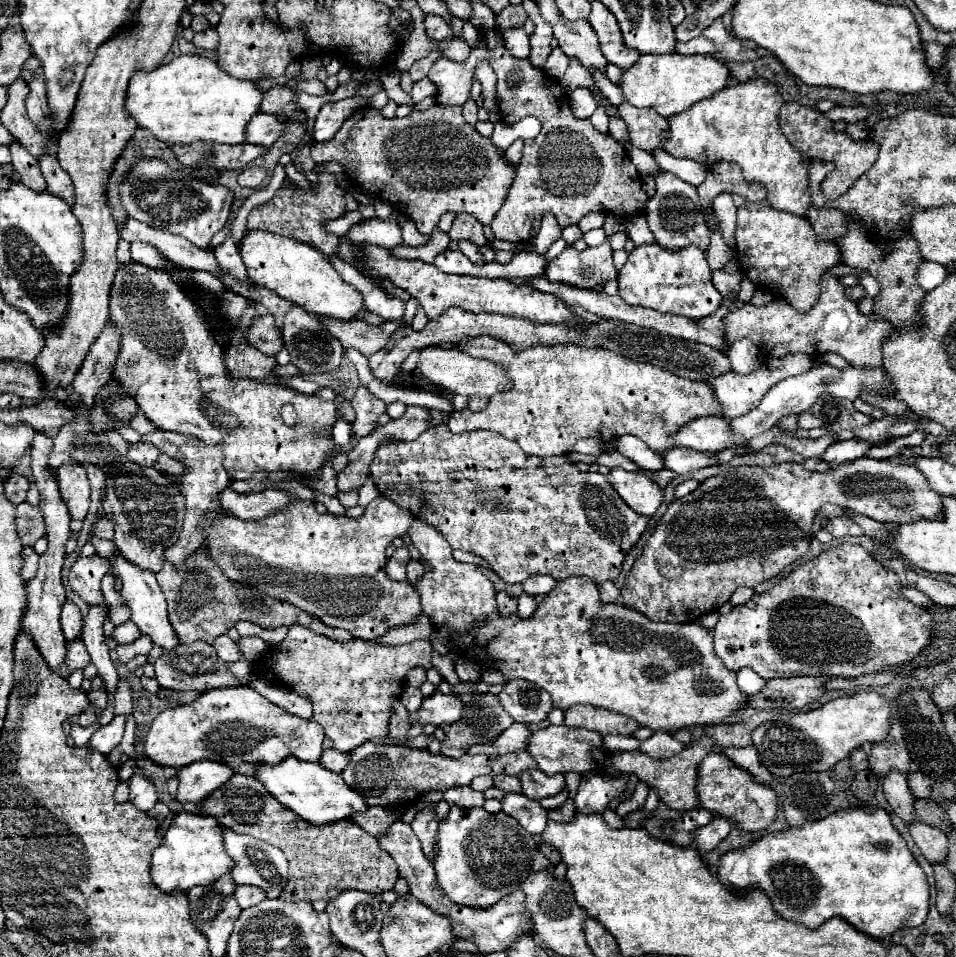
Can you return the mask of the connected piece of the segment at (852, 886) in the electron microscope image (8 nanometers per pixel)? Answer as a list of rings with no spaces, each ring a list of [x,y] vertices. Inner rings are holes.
[[[850,808],[850,810],[844,810],[844,812],[834,812],[832,816],[826,816],[824,820],[816,820],[812,824],[804,824],[802,828],[796,828],[796,830],[788,830],[788,832],[778,832],[776,836],[770,836],[768,838],[760,838],[748,846],[736,852],[728,852],[722,856],[720,864],[718,864],[718,880],[728,888],[728,890],[734,890],[734,892],[750,892],[750,890],[762,890],[770,902],[772,902],[772,908],[776,910],[776,914],[784,920],[790,920],[790,922],[798,922],[806,928],[818,928],[822,926],[826,920],[834,918],[834,916],[840,916],[842,920],[846,920],[848,924],[852,924],[856,930],[860,930],[862,934],[874,938],[874,940],[886,940],[888,936],[892,936],[896,930],[900,928],[914,928],[914,926],[920,926],[924,920],[926,920],[926,908],[930,906],[930,890],[928,890],[928,882],[924,878],[924,870],[916,864],[912,852],[908,850],[906,846],[906,840],[898,834],[898,830],[892,826],[892,820],[890,820],[890,814],[884,810],[884,808]]]

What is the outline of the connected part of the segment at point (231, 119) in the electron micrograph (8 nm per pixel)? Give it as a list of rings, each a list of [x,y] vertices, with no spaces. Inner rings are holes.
[[[178,56],[152,72],[136,72],[128,86],[126,108],[138,126],[150,130],[166,144],[190,144],[198,140],[244,144],[246,126],[260,112],[262,98],[264,92],[256,82],[232,78],[216,60]]]

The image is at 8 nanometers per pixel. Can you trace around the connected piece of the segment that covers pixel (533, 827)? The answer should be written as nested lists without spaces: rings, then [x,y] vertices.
[[[508,792],[502,800],[502,810],[518,820],[518,824],[530,834],[542,834],[548,824],[548,812],[536,800],[528,800],[524,794]]]

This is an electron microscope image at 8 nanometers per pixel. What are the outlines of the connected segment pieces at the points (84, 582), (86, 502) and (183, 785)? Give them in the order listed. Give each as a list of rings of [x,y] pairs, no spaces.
[[[98,554],[88,556],[88,558],[80,556],[68,574],[70,588],[74,590],[74,594],[78,594],[88,604],[96,604],[96,602],[104,600],[100,582],[106,574],[110,574],[110,570],[112,570],[110,560],[106,560]]]
[[[66,462],[58,468],[58,484],[72,520],[84,520],[90,508],[90,482],[78,462]]]
[[[200,760],[188,764],[188,768],[178,770],[178,802],[194,802],[200,804],[204,796],[214,792],[214,788],[220,788],[220,784],[228,782],[228,778],[234,772],[226,764],[216,764],[210,760]]]

